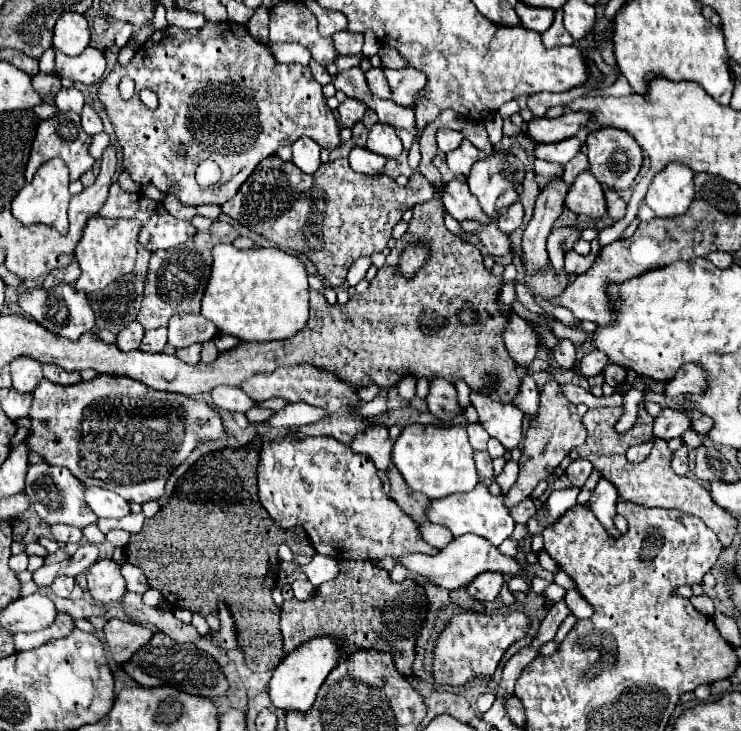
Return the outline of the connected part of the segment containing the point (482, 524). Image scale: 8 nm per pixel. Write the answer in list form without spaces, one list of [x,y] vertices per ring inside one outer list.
[[[481,481],[475,485],[473,491],[455,493],[455,495],[431,501],[427,517],[431,519],[431,523],[445,525],[453,533],[453,537],[461,537],[465,533],[475,533],[475,535],[491,541],[495,547],[499,547],[507,537],[511,537],[511,533],[515,529],[515,521],[511,519],[507,507],[503,503],[503,495],[493,497],[487,491],[487,485],[481,483]]]

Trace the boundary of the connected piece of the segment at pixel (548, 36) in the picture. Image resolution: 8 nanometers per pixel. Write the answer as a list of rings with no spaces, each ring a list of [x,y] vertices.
[[[555,11],[555,21],[545,33],[541,33],[541,39],[543,39],[545,47],[549,47],[549,49],[561,47],[561,45],[573,45],[571,35],[563,27],[563,11]]]

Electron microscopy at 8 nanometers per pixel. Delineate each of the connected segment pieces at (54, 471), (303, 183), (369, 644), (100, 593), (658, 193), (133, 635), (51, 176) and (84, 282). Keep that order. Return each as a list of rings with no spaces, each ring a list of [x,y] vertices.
[[[29,465],[27,479],[25,479],[25,493],[31,499],[37,515],[49,523],[49,525],[71,525],[85,529],[91,523],[97,523],[97,515],[87,507],[83,499],[83,483],[67,471],[67,467],[55,467],[55,465]]]
[[[273,155],[249,175],[237,195],[221,209],[231,219],[277,243],[283,251],[305,255],[331,287],[341,287],[357,257],[369,257],[387,247],[391,229],[407,209],[419,203],[419,195],[423,203],[433,197],[435,187],[425,177],[423,185],[413,183],[413,177],[423,175],[415,173],[409,177],[407,187],[399,187],[395,179],[387,175],[369,177],[353,171],[347,159],[323,163],[319,171],[307,175],[291,161],[285,163]]]
[[[347,561],[347,563],[339,563],[339,567],[341,567],[339,577],[333,581],[321,583],[313,599],[283,601],[281,605],[283,653],[285,653],[283,657],[287,657],[291,651],[301,647],[301,643],[307,643],[313,637],[333,637],[339,641],[341,655],[351,655],[353,651],[359,651],[359,649],[377,649],[383,653],[391,653],[391,657],[395,659],[397,671],[401,671],[401,675],[405,677],[411,677],[413,673],[411,665],[415,661],[415,643],[429,609],[429,605],[425,605],[427,601],[425,589],[411,579],[405,579],[401,583],[391,581],[389,573],[379,571],[379,567],[375,567],[371,561]]]
[[[99,559],[87,571],[87,585],[93,599],[101,605],[113,605],[127,593],[121,567],[113,559]]]
[[[669,163],[653,177],[645,203],[657,217],[671,219],[689,211],[693,195],[693,171],[683,163]]]
[[[109,619],[105,625],[105,637],[113,663],[127,663],[135,655],[135,651],[139,651],[139,647],[143,647],[151,639],[151,635],[153,631],[143,625],[121,619]]]
[[[55,157],[47,163],[43,163],[33,181],[27,183],[23,187],[23,191],[19,191],[19,195],[13,199],[11,203],[11,213],[21,221],[21,223],[43,223],[47,227],[57,229],[61,235],[67,235],[69,231],[69,221],[67,221],[67,207],[69,207],[69,171],[67,165]]]
[[[91,217],[83,229],[81,241],[75,247],[75,259],[81,265],[81,277],[77,279],[75,287],[93,293],[105,289],[109,283],[127,275],[135,267],[137,257],[137,235],[139,235],[141,221],[137,219],[107,219],[107,217]]]

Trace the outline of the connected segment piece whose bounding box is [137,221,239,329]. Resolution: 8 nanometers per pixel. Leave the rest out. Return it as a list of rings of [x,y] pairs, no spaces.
[[[215,221],[209,231],[195,233],[193,239],[173,247],[171,251],[155,251],[149,261],[145,279],[145,297],[137,321],[145,329],[167,327],[167,321],[175,313],[199,313],[201,297],[207,287],[205,279],[211,275],[211,249],[219,243],[233,243],[239,237],[237,229],[225,221]]]

